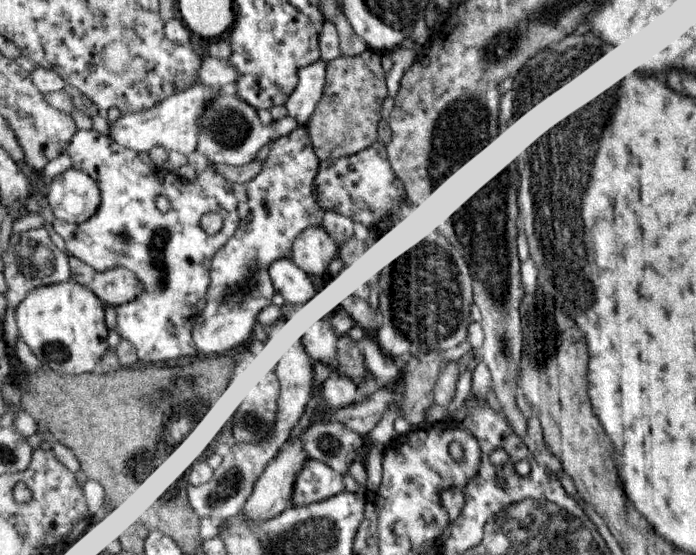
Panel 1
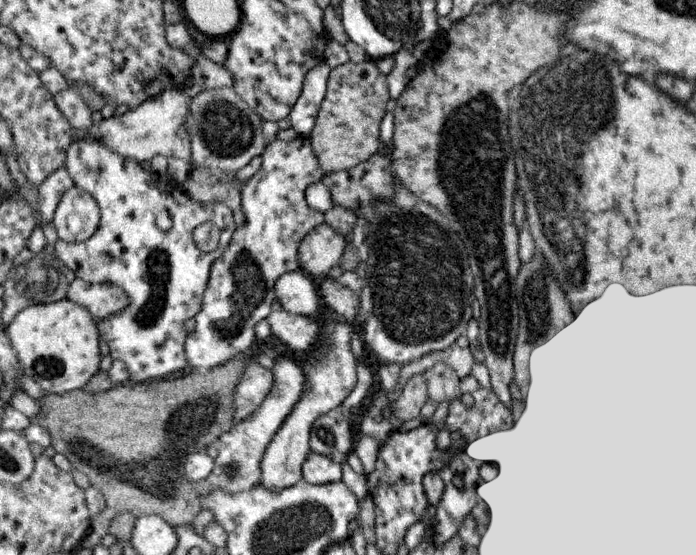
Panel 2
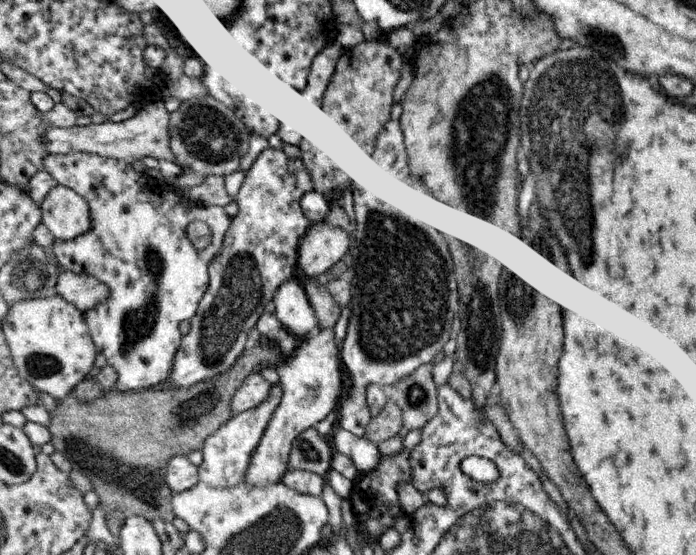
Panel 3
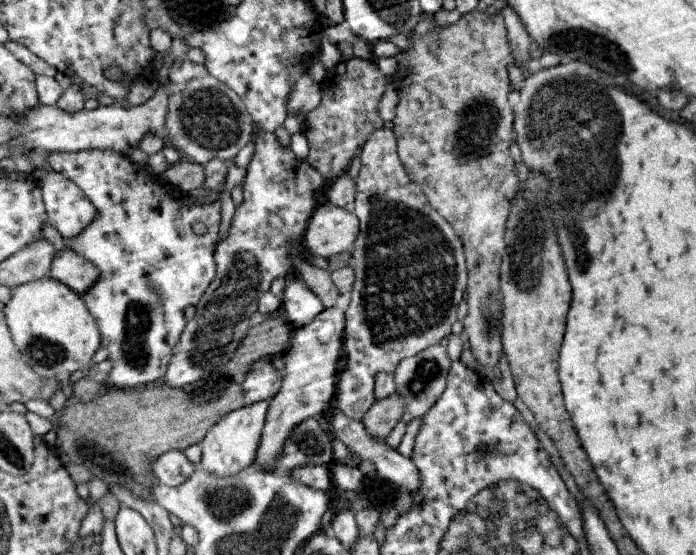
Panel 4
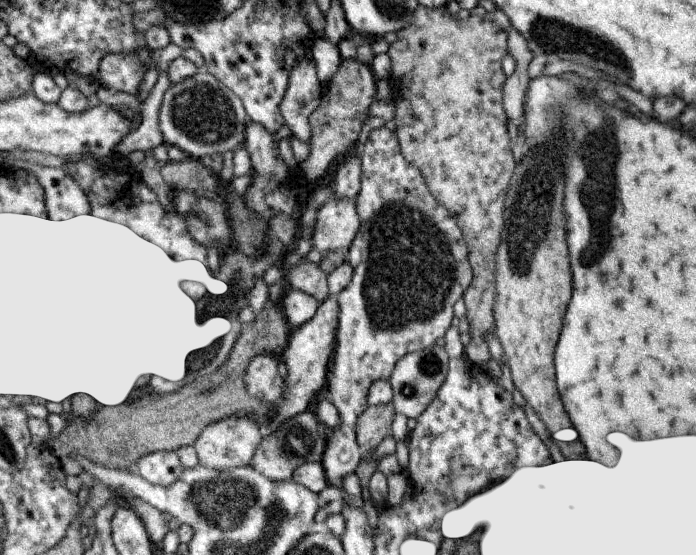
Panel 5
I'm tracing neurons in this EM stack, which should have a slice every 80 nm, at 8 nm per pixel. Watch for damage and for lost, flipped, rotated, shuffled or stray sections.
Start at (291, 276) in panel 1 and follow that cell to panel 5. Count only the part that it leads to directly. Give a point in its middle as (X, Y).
(300, 307)

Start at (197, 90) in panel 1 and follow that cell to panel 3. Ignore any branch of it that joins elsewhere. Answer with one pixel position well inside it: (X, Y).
(147, 134)

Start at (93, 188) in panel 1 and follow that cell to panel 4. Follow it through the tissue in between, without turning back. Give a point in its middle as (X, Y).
(71, 211)

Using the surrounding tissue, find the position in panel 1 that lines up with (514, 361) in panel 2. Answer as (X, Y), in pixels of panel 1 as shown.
(516, 368)

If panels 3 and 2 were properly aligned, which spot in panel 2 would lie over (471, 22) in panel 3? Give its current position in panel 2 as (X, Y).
(456, 46)

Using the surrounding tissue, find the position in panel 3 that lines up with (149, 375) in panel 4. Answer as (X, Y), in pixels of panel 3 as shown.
(141, 385)

